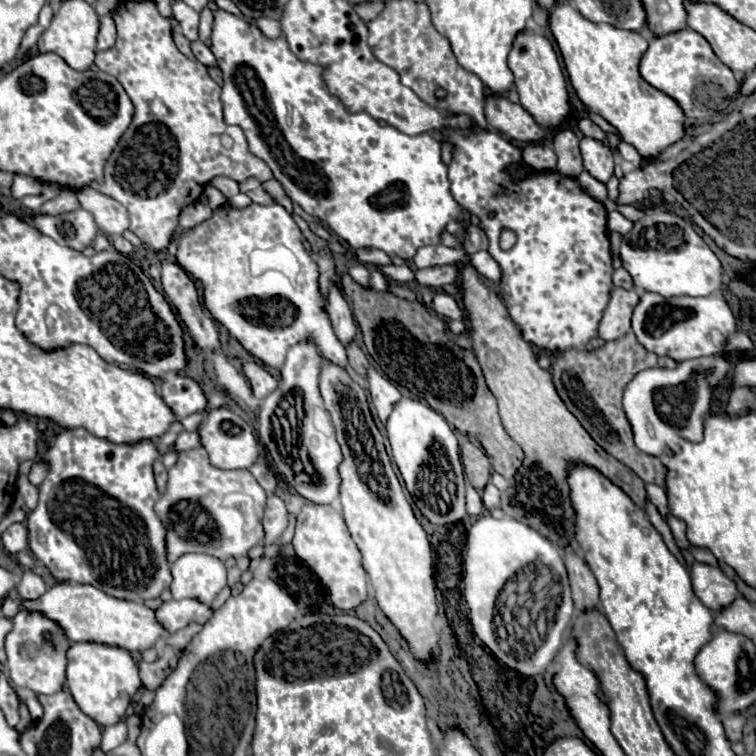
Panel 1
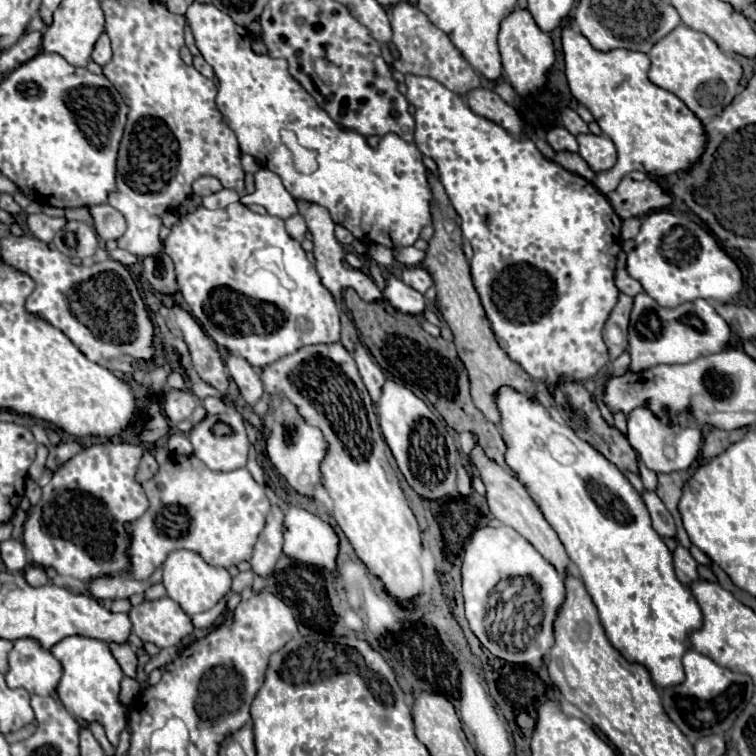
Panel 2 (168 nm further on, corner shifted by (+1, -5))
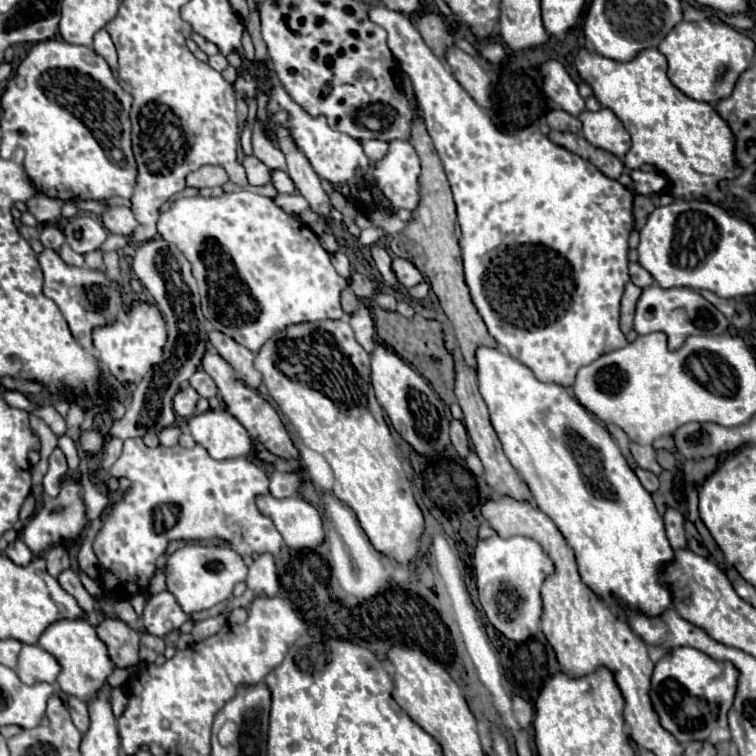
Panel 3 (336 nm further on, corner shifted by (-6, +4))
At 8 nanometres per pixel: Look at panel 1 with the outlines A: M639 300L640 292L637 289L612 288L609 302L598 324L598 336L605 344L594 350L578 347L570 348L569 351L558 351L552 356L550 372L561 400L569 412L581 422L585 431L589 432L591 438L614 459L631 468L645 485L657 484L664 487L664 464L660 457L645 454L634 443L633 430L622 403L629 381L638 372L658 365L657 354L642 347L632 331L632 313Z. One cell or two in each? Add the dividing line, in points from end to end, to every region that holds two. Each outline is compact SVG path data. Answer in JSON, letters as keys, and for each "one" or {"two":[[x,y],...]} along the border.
{"A":{"two":[[631,331],[624,333],[617,339],[605,341]]}}

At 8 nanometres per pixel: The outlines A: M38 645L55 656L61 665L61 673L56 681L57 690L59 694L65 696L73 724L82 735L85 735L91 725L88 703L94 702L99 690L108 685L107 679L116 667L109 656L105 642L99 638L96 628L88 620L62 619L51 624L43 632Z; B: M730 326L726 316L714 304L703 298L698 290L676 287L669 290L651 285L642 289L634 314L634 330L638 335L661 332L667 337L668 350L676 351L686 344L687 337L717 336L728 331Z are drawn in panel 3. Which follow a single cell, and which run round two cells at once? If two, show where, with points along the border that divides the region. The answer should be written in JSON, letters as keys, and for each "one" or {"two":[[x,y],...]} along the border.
{"A":{"two":[[65,696],[74,695],[87,703]]},"B":"one"}

